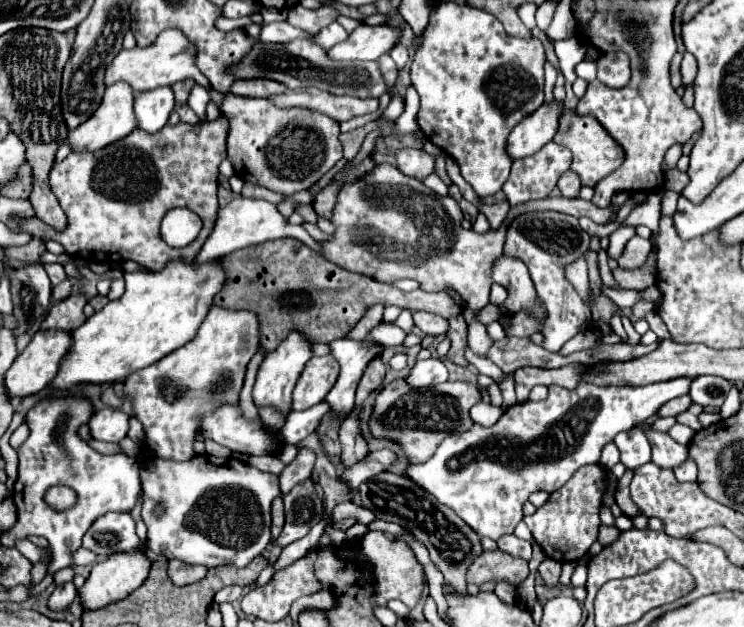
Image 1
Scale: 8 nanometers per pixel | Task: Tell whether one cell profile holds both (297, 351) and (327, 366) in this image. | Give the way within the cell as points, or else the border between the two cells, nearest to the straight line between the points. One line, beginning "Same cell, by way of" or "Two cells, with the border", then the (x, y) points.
Two cells, with the border (293, 411), (293, 389), (306, 362), (313, 358), (313, 356)

